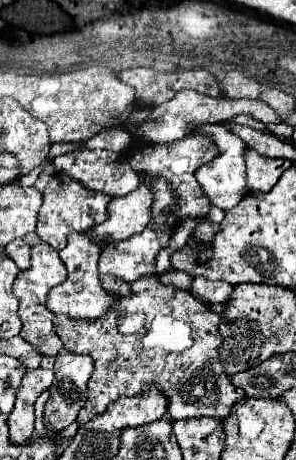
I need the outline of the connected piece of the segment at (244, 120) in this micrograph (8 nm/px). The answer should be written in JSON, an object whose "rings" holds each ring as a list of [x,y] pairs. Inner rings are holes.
{"rings":[[[236,115],[236,117],[232,117],[232,119],[224,121],[224,123],[238,123],[238,125],[252,127],[252,129],[256,129],[256,131],[266,131],[266,133],[270,133],[270,131],[268,131],[268,127],[266,127],[266,123],[260,123],[260,121],[252,119],[250,115]]]}

